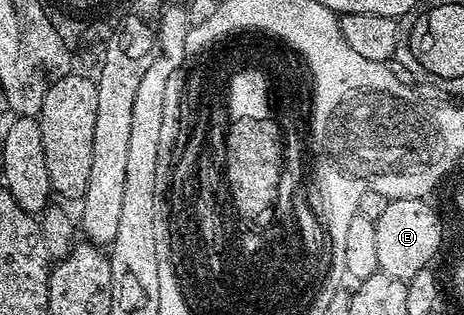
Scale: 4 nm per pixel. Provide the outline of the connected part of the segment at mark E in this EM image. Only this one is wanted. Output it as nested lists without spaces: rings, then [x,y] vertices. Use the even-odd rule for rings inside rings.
[[[391,199],[376,223],[379,272],[397,279],[411,279],[427,270],[442,247],[442,223],[426,199]]]

